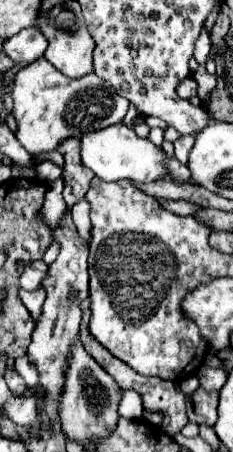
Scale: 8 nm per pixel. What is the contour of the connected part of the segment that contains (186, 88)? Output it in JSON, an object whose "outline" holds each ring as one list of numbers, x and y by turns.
{"outline":[[184,79,184,81,178,83,176,93,178,93,182,99,190,99,192,95,196,95,196,89,198,89,198,85,196,85,194,79]]}

